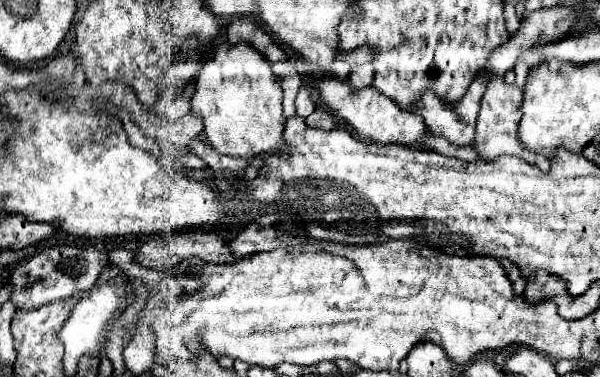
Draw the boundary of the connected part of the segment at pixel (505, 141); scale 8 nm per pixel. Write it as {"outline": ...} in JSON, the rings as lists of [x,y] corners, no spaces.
{"outline":[[[491,79],[487,85],[487,91],[481,99],[481,111],[477,117],[477,127],[475,127],[475,139],[473,139],[473,149],[479,153],[483,161],[493,161],[501,155],[515,155],[525,159],[527,163],[539,167],[541,171],[551,169],[551,161],[539,153],[527,151],[523,147],[523,141],[519,139],[519,119],[521,119],[521,101],[523,101],[523,89],[517,85],[507,85],[503,79]]]}

